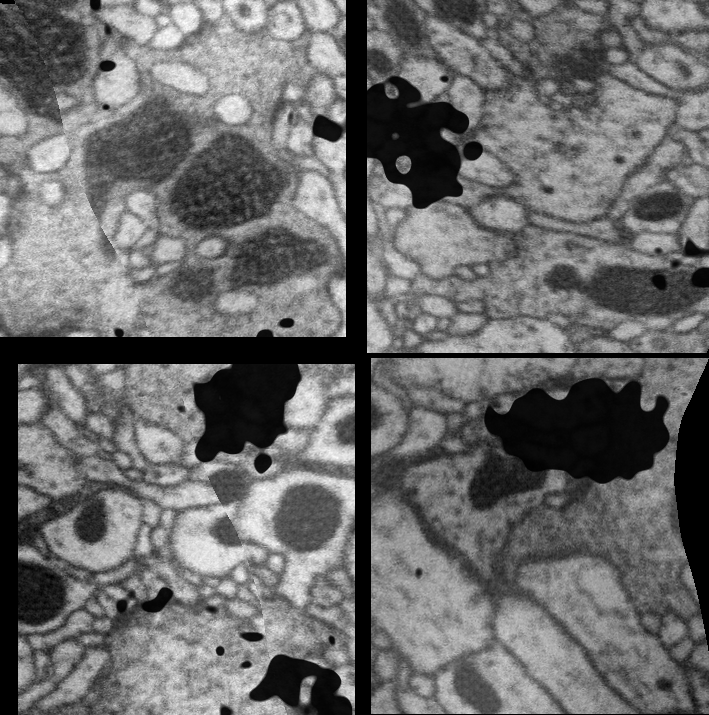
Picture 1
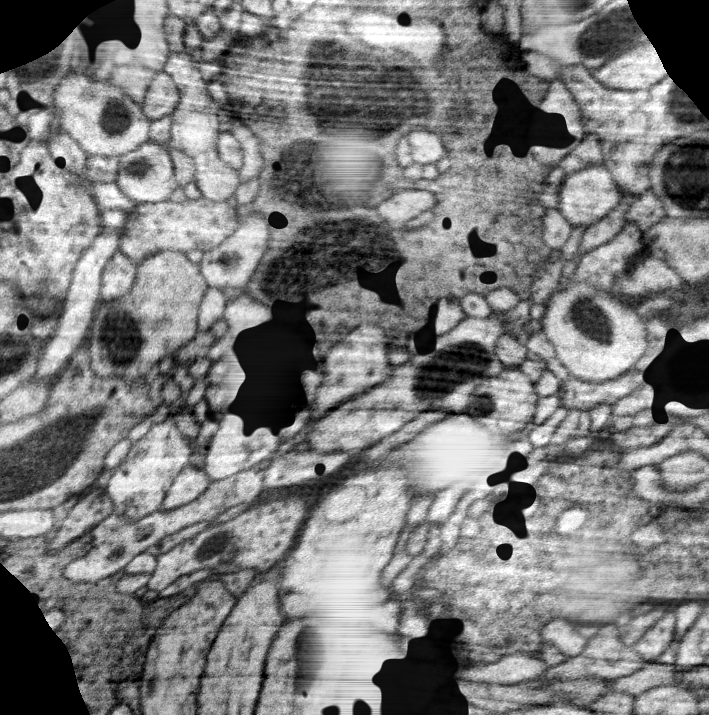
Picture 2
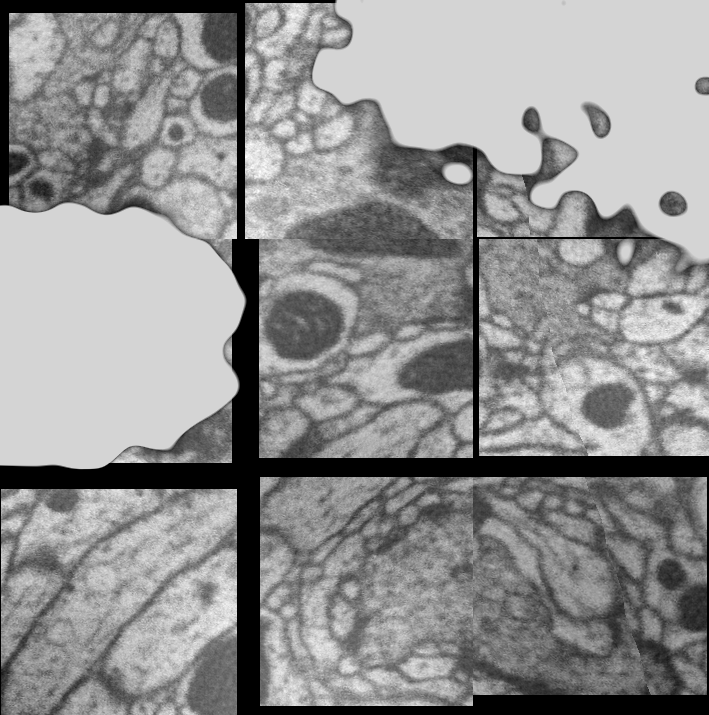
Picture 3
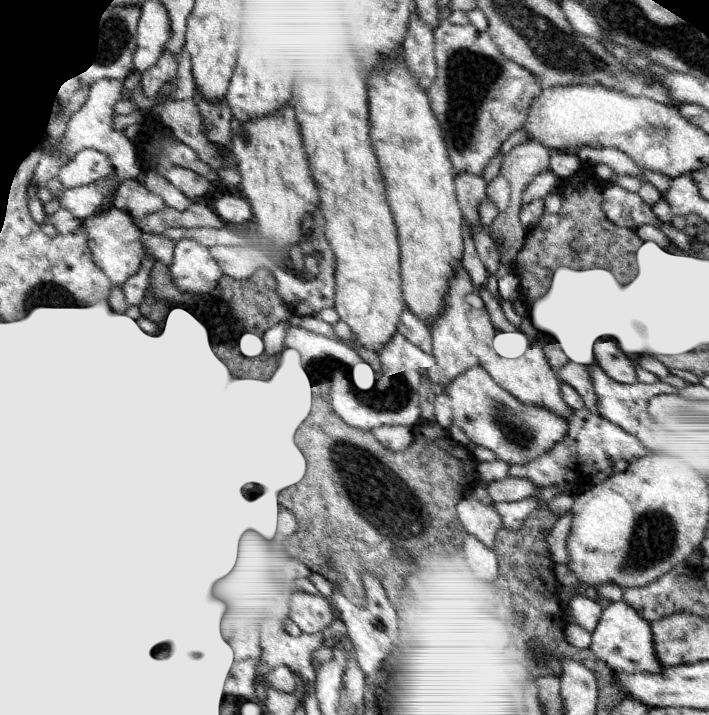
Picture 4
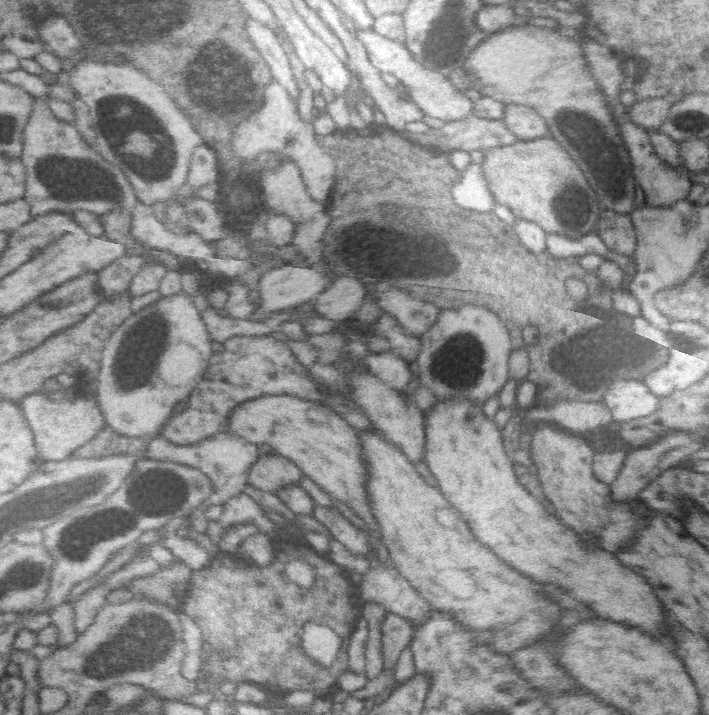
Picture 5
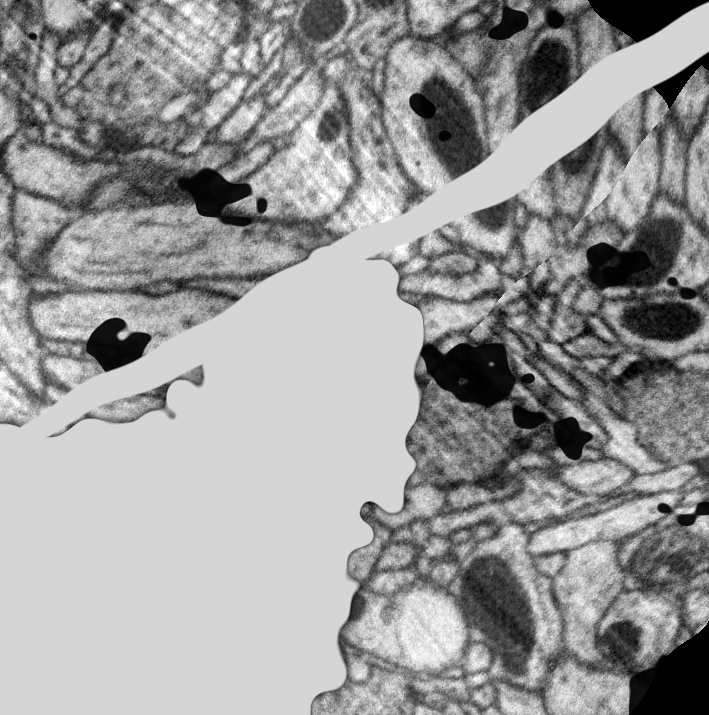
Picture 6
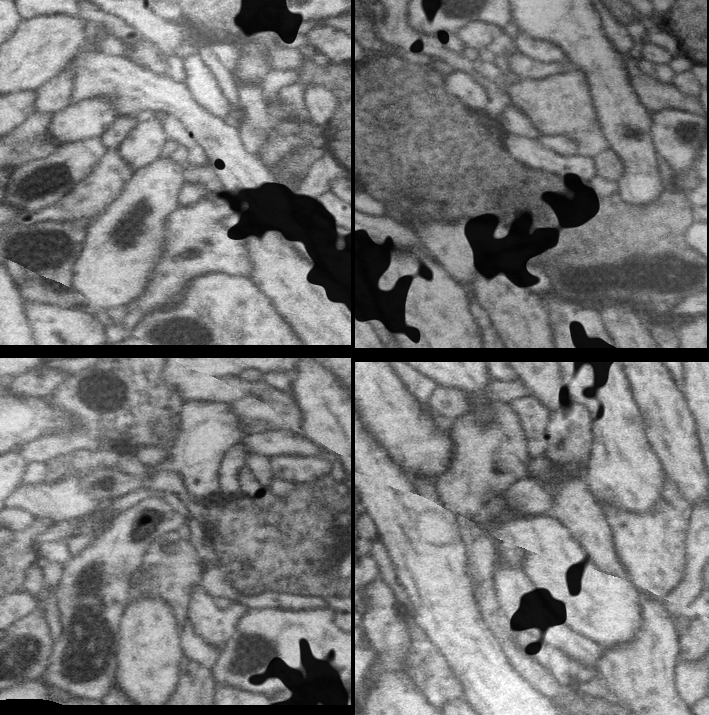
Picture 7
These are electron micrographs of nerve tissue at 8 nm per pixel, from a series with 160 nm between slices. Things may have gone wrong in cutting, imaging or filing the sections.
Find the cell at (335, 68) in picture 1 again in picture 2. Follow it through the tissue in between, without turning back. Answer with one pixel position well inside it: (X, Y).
(163, 99)

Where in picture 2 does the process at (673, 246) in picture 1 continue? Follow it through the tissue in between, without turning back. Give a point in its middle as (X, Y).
(30, 398)

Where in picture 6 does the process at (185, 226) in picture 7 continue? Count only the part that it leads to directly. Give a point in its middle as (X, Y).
(377, 207)

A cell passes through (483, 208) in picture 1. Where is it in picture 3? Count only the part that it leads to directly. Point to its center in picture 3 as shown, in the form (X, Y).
(156, 167)

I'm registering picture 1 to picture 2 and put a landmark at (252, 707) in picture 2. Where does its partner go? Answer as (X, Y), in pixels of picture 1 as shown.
(539, 690)

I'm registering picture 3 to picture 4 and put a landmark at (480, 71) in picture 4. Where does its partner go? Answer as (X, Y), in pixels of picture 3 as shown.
(225, 700)

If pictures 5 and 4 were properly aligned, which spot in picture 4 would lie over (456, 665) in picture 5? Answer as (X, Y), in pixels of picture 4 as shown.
(462, 141)

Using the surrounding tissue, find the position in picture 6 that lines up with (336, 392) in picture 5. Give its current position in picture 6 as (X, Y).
(297, 246)

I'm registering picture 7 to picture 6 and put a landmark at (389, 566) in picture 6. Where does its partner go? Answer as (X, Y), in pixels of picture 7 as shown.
(531, 69)

